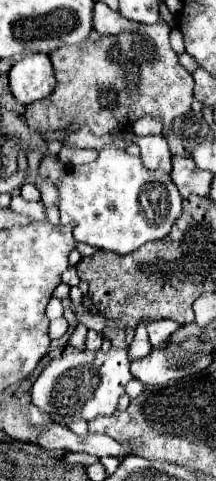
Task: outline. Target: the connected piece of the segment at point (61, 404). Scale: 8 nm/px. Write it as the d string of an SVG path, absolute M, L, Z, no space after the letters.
M110 348L108 352L96 350L72 350L52 360L34 382L30 394L32 404L42 412L52 414L62 426L72 420L92 420L96 416L114 414L118 398L124 394L124 384L132 378L130 358L124 348Z

